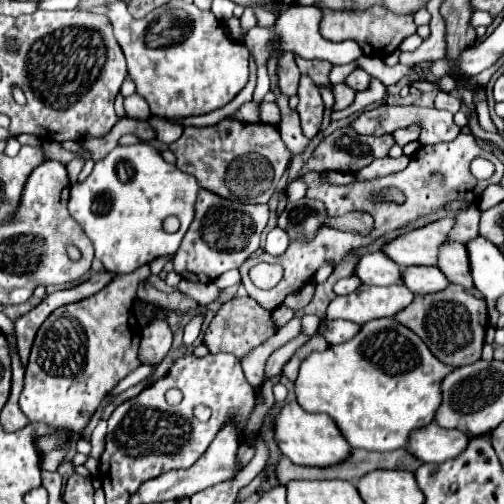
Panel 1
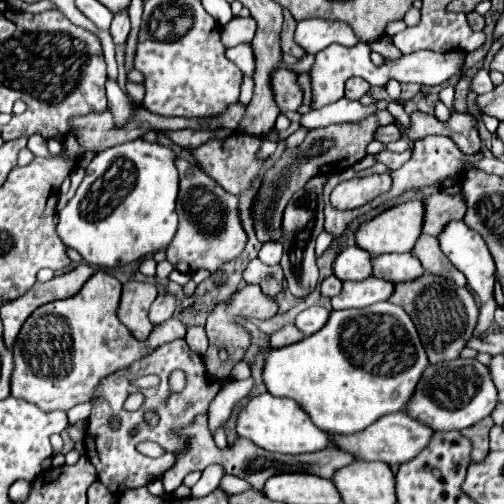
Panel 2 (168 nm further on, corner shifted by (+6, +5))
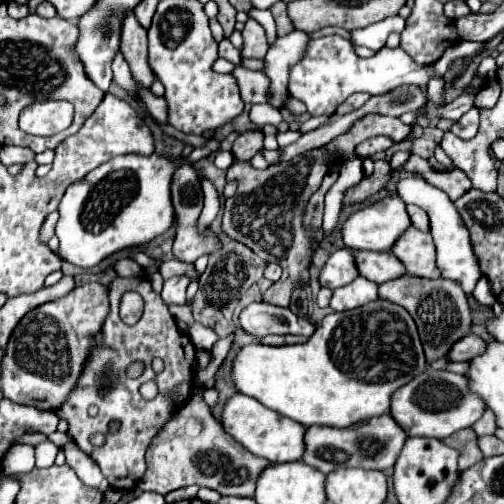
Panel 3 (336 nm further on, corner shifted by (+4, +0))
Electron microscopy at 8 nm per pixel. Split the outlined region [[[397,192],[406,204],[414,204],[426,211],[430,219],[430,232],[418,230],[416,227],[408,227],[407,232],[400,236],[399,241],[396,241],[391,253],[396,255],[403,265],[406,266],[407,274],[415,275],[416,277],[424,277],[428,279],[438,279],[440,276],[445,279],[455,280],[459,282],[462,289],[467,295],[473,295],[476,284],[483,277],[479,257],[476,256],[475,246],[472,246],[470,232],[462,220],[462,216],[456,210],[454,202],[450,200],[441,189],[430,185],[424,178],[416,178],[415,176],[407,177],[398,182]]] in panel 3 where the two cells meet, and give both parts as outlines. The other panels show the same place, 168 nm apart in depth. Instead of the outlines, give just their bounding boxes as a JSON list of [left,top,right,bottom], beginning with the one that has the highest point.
[[397,177,483,295],[391,227,441,279]]

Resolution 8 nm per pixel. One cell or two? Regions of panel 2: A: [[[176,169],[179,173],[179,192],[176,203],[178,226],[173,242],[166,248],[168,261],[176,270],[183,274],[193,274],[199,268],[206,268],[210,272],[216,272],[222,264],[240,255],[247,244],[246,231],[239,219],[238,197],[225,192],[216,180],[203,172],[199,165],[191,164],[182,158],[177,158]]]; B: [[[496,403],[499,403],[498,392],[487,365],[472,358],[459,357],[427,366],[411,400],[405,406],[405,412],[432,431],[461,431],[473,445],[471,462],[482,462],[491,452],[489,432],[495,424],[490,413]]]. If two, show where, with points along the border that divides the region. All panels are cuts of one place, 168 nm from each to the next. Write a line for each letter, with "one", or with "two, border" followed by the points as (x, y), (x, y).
A: one
B: two, border (489, 417), (486, 416), (461, 431)

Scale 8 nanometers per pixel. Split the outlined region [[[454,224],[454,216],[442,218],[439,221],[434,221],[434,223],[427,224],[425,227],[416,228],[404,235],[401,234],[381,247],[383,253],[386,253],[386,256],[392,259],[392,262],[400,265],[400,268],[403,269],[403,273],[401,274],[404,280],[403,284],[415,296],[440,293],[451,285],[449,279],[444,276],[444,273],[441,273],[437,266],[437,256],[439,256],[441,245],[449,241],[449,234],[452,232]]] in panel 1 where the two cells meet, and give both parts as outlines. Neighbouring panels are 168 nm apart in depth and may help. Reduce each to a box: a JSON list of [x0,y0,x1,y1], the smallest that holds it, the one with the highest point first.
[[381,216,455,269],[401,266,451,296]]

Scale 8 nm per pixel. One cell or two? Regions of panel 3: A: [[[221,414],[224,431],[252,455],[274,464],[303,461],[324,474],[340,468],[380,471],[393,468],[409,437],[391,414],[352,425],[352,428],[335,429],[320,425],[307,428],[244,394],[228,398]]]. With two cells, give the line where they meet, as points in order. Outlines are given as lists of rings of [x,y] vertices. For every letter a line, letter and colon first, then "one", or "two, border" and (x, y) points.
A: two, border (307, 428), (303, 437), (305, 450), (301, 456), (302, 460)

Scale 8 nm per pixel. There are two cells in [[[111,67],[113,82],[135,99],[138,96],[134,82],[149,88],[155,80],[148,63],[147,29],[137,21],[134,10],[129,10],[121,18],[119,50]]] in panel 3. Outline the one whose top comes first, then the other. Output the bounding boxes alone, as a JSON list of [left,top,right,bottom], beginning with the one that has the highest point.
[[119,10,155,88],[111,50,138,99]]

